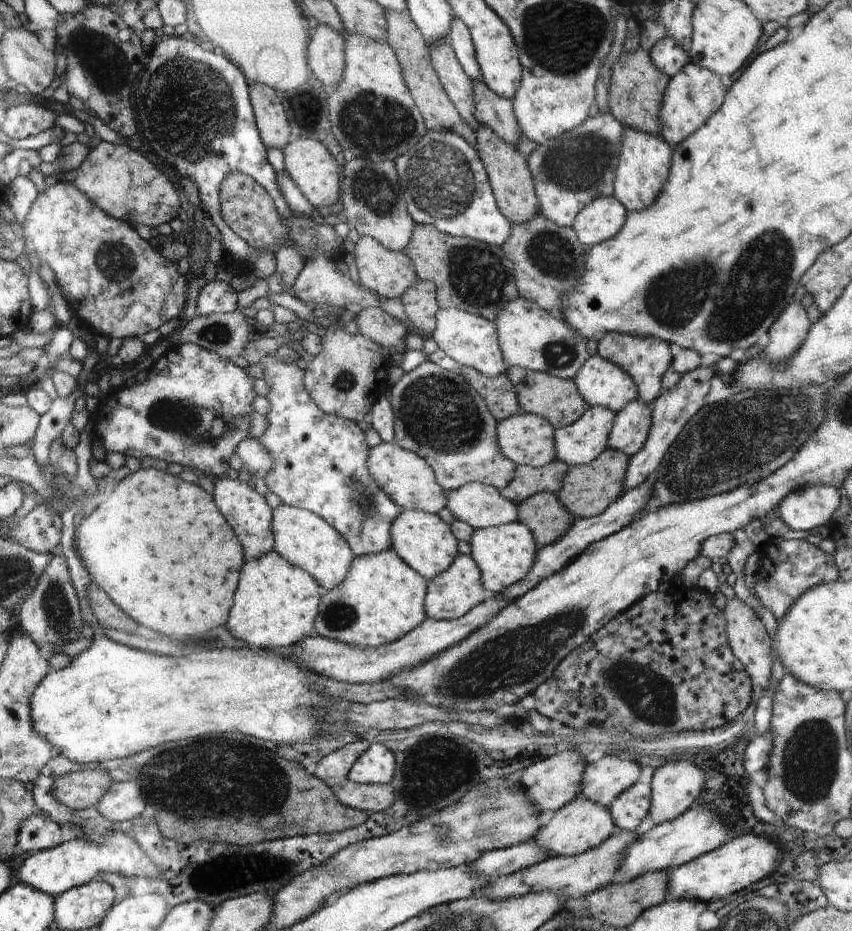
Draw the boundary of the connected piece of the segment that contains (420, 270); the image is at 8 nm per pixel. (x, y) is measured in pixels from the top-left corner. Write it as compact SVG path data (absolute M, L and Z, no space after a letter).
M415 224L404 252L412 259L419 280L433 282L437 286L440 309L458 308L494 321L500 310L519 296L513 264L500 246L453 237L432 225Z

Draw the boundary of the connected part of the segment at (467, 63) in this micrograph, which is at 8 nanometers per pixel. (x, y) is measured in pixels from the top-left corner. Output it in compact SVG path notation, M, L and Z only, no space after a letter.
M454 15L452 16L452 22L450 22L448 38L464 72L476 82L483 80L483 71L480 70L480 66L476 62L476 53L470 31L464 22Z

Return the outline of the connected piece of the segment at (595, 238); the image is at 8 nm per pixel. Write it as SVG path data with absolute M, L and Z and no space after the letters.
M604 196L578 212L572 228L586 248L614 238L626 222L628 211L616 197Z

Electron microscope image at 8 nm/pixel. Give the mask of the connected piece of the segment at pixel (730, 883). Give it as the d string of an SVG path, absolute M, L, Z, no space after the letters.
M740 835L712 852L702 854L686 864L671 869L667 899L688 898L688 900L706 904L711 901L724 900L748 888L750 884L766 878L776 868L778 860L780 860L780 850L772 842L764 840L764 836Z

